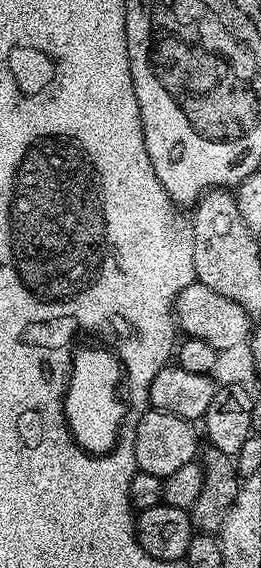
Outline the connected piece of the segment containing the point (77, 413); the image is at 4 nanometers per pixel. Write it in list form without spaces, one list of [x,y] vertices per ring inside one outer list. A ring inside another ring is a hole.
[[[87,345],[84,349],[74,350],[67,379],[67,392],[63,398],[63,414],[67,416],[67,428],[75,436],[75,442],[86,453],[96,455],[110,453],[115,448],[115,443],[119,440],[119,428],[125,416],[125,401],[121,396],[121,382],[124,380],[125,370],[110,348],[99,345]]]

